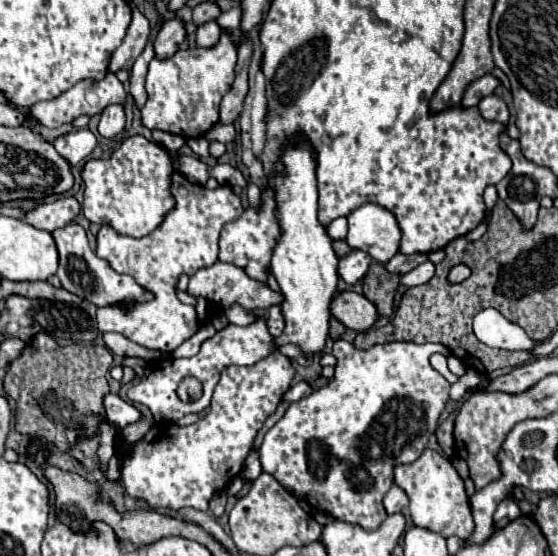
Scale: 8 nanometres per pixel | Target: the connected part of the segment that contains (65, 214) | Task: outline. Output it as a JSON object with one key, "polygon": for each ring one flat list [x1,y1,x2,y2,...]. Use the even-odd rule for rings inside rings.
{"polygon":[[74,196,60,198,52,204,42,204,30,212,26,212,26,222,32,224,34,228,54,232,56,228,62,228,70,224,76,216,80,214,80,204]]}

